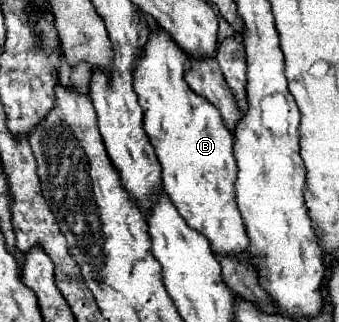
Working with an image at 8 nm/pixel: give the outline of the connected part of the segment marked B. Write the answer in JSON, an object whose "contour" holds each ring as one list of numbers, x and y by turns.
{"contour":[[159,25,149,27,149,39,143,45,143,51,139,53,135,61,133,71,133,87,139,97,139,105,143,107,143,125,145,133,151,139,151,145,155,147,157,159,161,163,161,181,163,191,171,197,173,205,181,213,181,217,187,221,189,227,197,229,211,241,211,249,221,255,237,255,249,261,249,255,245,255,247,247,247,235,243,227,243,219,237,207,235,199,235,181,237,181,237,163,233,155,233,135,225,129,219,111,205,99,201,99,197,93,193,93,185,81,185,69,189,69,189,57,185,51,173,41,173,37,161,29]]}

